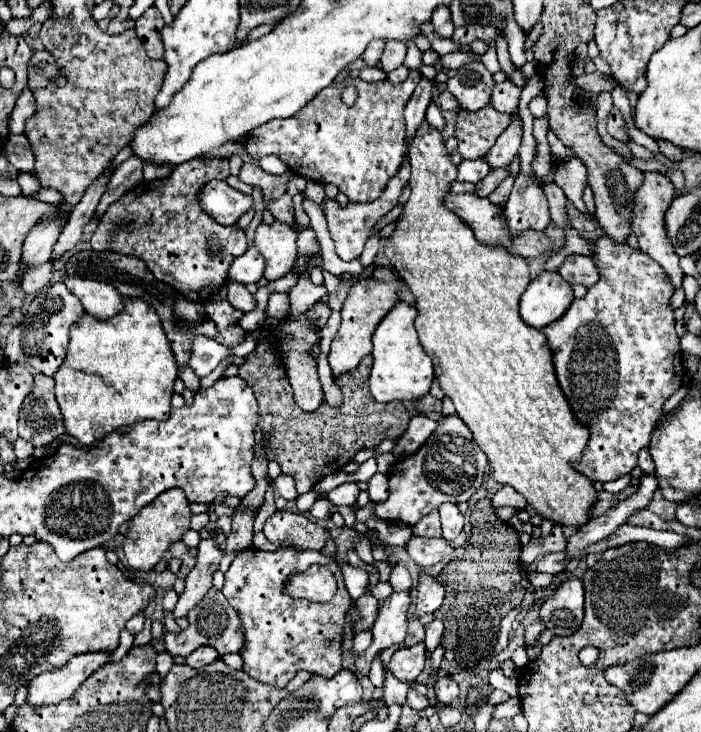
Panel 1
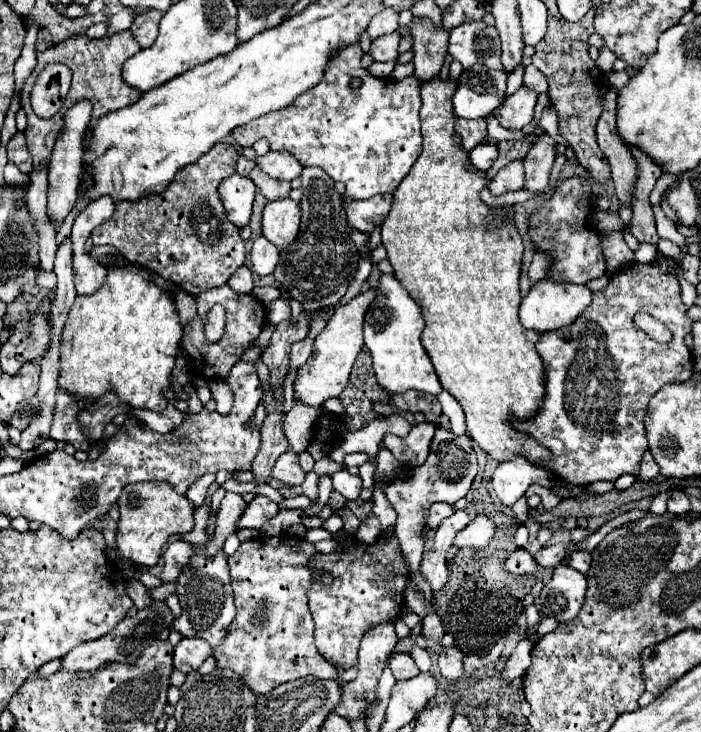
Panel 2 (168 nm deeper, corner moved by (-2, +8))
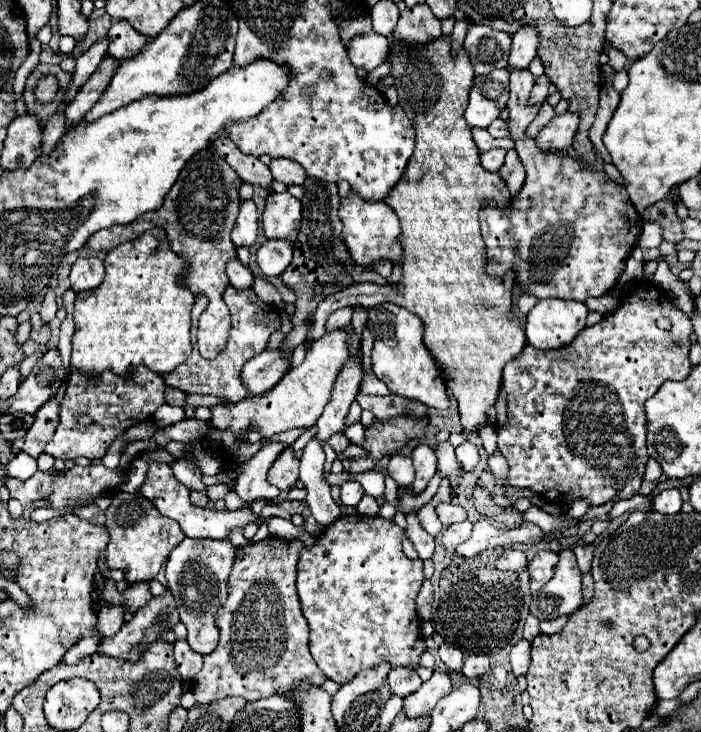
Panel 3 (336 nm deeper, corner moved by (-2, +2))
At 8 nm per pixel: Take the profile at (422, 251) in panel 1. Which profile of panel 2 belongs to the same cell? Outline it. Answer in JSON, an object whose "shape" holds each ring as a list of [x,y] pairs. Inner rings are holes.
{"shape":[[[434,78],[430,82],[422,82],[420,84],[420,92],[422,92],[422,108],[420,108],[420,120],[422,120],[422,152],[416,160],[416,164],[412,166],[412,170],[408,172],[408,176],[400,182],[400,186],[394,192],[394,204],[390,214],[386,216],[384,224],[382,224],[382,244],[386,246],[388,252],[388,260],[390,264],[394,264],[394,276],[398,278],[398,282],[408,290],[408,294],[412,296],[412,300],[418,302],[418,306],[422,308],[422,316],[426,322],[426,328],[422,332],[422,344],[436,368],[436,374],[440,378],[440,384],[444,390],[448,390],[462,406],[464,414],[466,414],[466,424],[468,424],[468,436],[486,452],[490,454],[494,460],[498,462],[508,462],[516,456],[524,456],[532,466],[540,468],[542,462],[548,462],[552,458],[552,454],[548,452],[548,448],[542,448],[542,444],[538,440],[532,440],[532,436],[524,436],[524,432],[516,430],[512,426],[512,420],[524,422],[530,420],[532,416],[536,416],[542,400],[544,400],[544,362],[540,360],[540,354],[536,352],[536,342],[540,340],[540,332],[536,330],[528,330],[520,324],[518,320],[518,306],[520,306],[520,266],[522,266],[522,254],[524,254],[524,244],[522,238],[518,234],[518,230],[514,228],[512,220],[496,220],[492,218],[492,214],[488,212],[488,208],[478,200],[478,190],[482,190],[488,180],[484,178],[484,172],[478,172],[470,166],[468,160],[468,152],[464,152],[454,140],[454,112],[452,112],[452,94],[456,90],[456,82],[454,80],[440,80]]]}

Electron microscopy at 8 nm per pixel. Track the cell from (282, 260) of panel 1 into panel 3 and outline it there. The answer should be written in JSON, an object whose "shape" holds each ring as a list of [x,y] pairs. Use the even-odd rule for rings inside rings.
{"shape":[[[270,192],[266,196],[266,210],[262,214],[262,226],[266,238],[284,238],[294,242],[300,230],[302,204],[290,192]]]}

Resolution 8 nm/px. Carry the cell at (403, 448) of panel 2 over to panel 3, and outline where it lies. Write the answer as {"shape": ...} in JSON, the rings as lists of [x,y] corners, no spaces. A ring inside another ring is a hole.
{"shape":[[[424,444],[416,446],[414,452],[412,452],[412,462],[414,462],[414,468],[416,468],[416,478],[414,478],[412,484],[398,488],[398,500],[402,498],[404,492],[422,494],[422,490],[426,490],[430,478],[436,474],[436,456],[434,456],[432,448],[424,446]]]}

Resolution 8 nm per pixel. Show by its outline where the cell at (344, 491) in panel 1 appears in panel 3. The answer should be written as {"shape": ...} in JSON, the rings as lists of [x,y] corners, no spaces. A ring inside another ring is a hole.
{"shape":[[[344,482],[340,486],[340,502],[342,502],[342,506],[356,508],[358,502],[362,500],[362,496],[364,496],[364,488],[358,482]]]}

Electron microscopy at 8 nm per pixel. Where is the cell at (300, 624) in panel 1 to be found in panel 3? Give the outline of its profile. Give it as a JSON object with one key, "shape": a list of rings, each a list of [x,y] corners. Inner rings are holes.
{"shape":[[[268,536],[258,544],[250,544],[236,550],[236,560],[228,578],[228,598],[216,612],[216,626],[220,630],[220,642],[216,650],[204,656],[200,674],[192,680],[192,694],[196,704],[212,704],[226,696],[240,696],[246,702],[268,698],[274,694],[290,692],[298,682],[308,680],[312,684],[324,684],[326,676],[318,670],[308,650],[308,622],[302,616],[296,594],[296,564],[302,550],[300,540],[286,540]]]}

